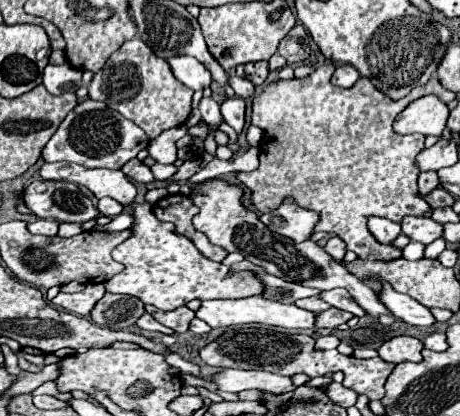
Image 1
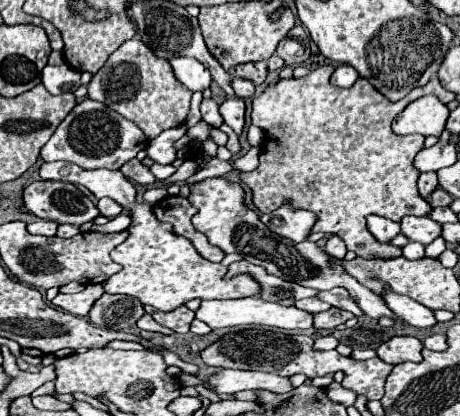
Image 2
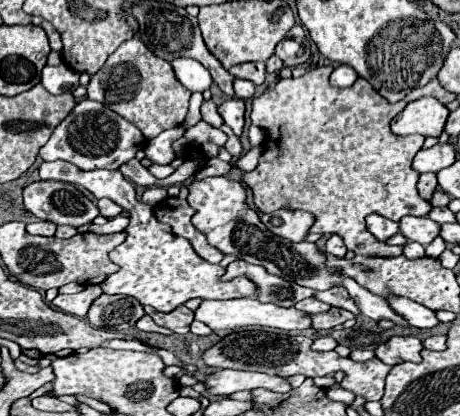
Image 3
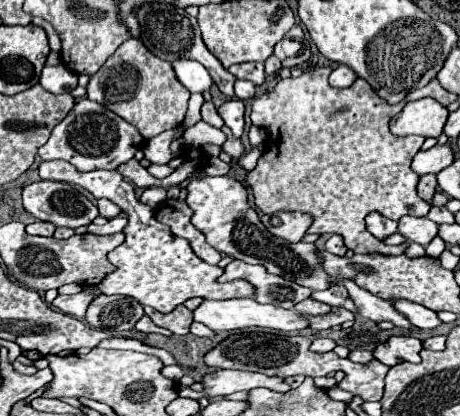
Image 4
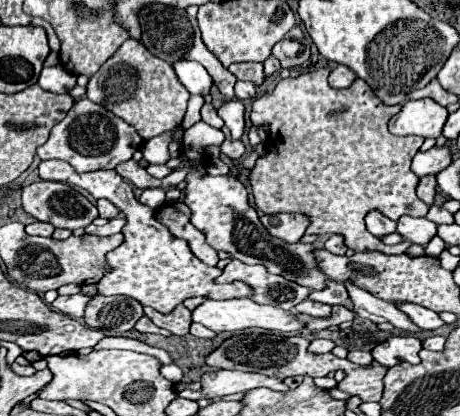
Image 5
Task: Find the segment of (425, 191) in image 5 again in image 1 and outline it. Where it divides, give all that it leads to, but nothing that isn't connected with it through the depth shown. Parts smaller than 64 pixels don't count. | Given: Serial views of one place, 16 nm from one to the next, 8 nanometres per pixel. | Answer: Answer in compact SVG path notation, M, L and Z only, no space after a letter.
M422 172L418 178L418 190L422 196L426 196L428 192L432 192L438 186L438 176L436 172Z

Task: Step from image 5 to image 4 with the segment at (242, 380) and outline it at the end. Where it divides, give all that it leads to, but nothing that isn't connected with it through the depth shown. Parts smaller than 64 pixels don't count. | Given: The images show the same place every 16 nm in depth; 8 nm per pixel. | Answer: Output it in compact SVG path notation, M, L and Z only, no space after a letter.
M216 370L202 378L202 392L192 388L180 390L180 396L200 400L200 398L222 398L234 392L248 392L252 388L270 388L274 392L288 392L290 386L274 376L264 376L258 372L240 372L240 370Z

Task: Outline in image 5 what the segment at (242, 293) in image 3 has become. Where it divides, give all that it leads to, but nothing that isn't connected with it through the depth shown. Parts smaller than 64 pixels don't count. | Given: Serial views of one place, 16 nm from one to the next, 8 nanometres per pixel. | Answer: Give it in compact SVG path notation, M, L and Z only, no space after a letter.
M42 160L40 166L40 178L42 180L56 180L56 182L68 182L74 186L80 186L88 190L96 200L106 198L126 218L126 224L122 228L124 242L108 252L108 272L98 280L96 288L100 296L112 296L122 294L138 300L142 306L152 306L154 310L168 314L178 304L182 304L186 298L192 296L206 296L214 300L228 300L228 298L244 298L250 296L250 288L242 282L236 284L214 284L214 278L220 276L220 270L216 266L202 264L188 248L188 244L180 238L170 236L168 228L164 228L156 216L154 210L140 204L132 192L132 186L124 182L114 170L96 170L78 174L72 170L70 164L60 160Z

